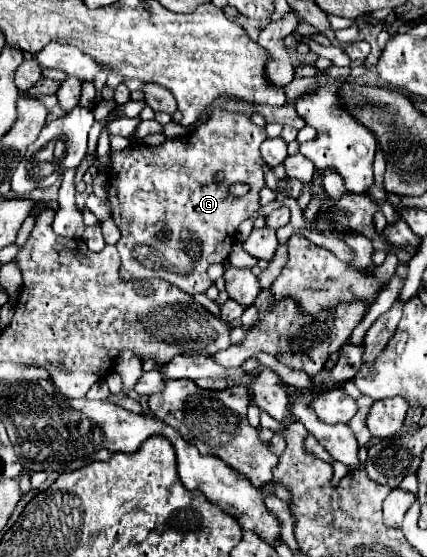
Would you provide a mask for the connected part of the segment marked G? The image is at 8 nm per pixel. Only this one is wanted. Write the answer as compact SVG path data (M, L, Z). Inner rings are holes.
M214 112L212 118L192 130L190 134L174 140L166 140L160 146L130 144L122 152L112 152L110 164L110 190L108 202L112 206L112 220L122 232L116 248L122 258L122 280L150 280L160 278L176 284L186 294L204 294L214 282L206 270L212 260L226 260L238 226L258 212L258 194L266 186L260 158L260 144L266 138L264 126L256 126L244 114ZM216 174L224 174L224 180L216 180ZM234 182L246 182L250 192L242 198L232 198L228 186Z

